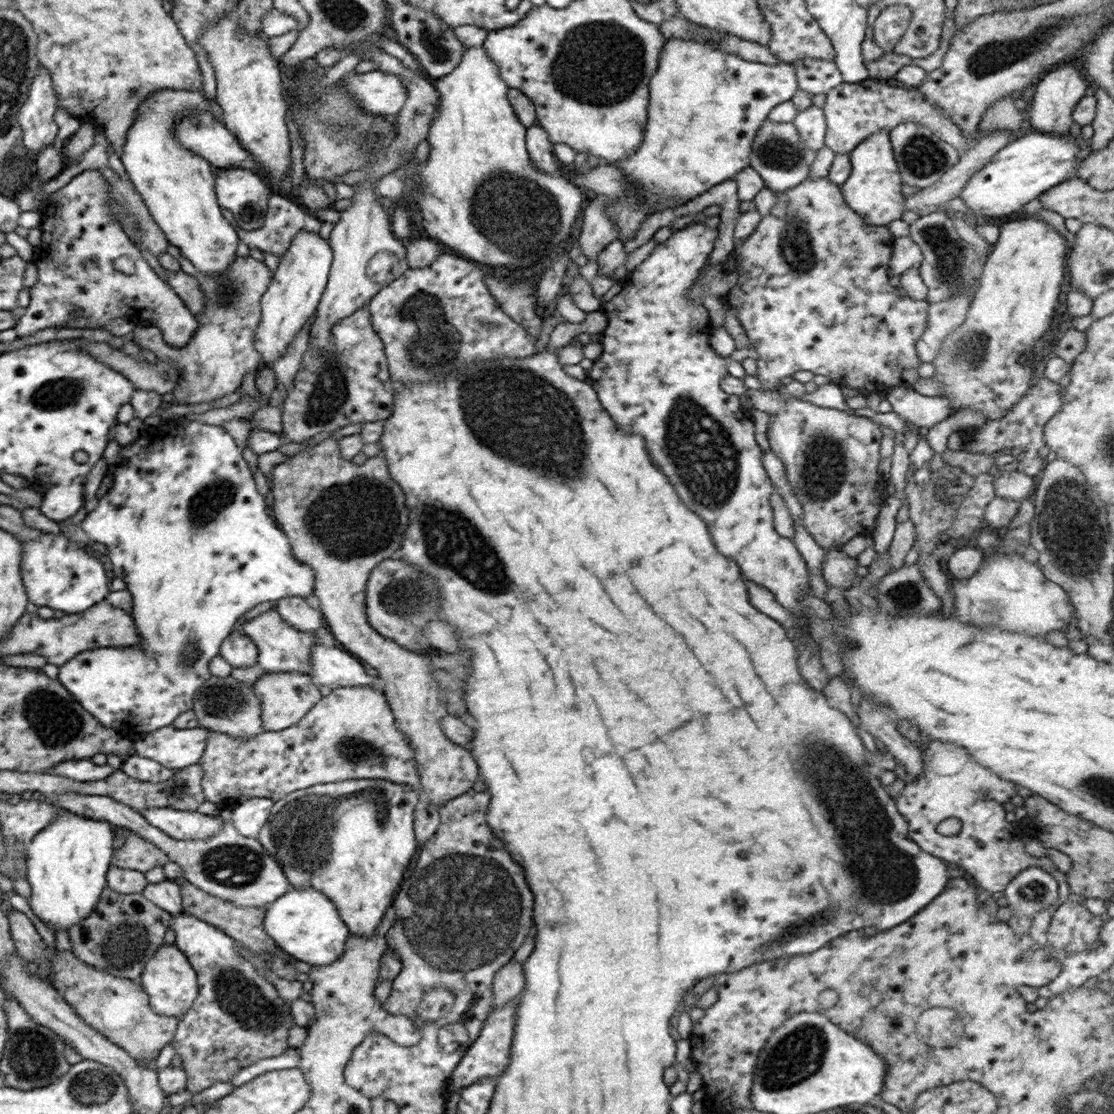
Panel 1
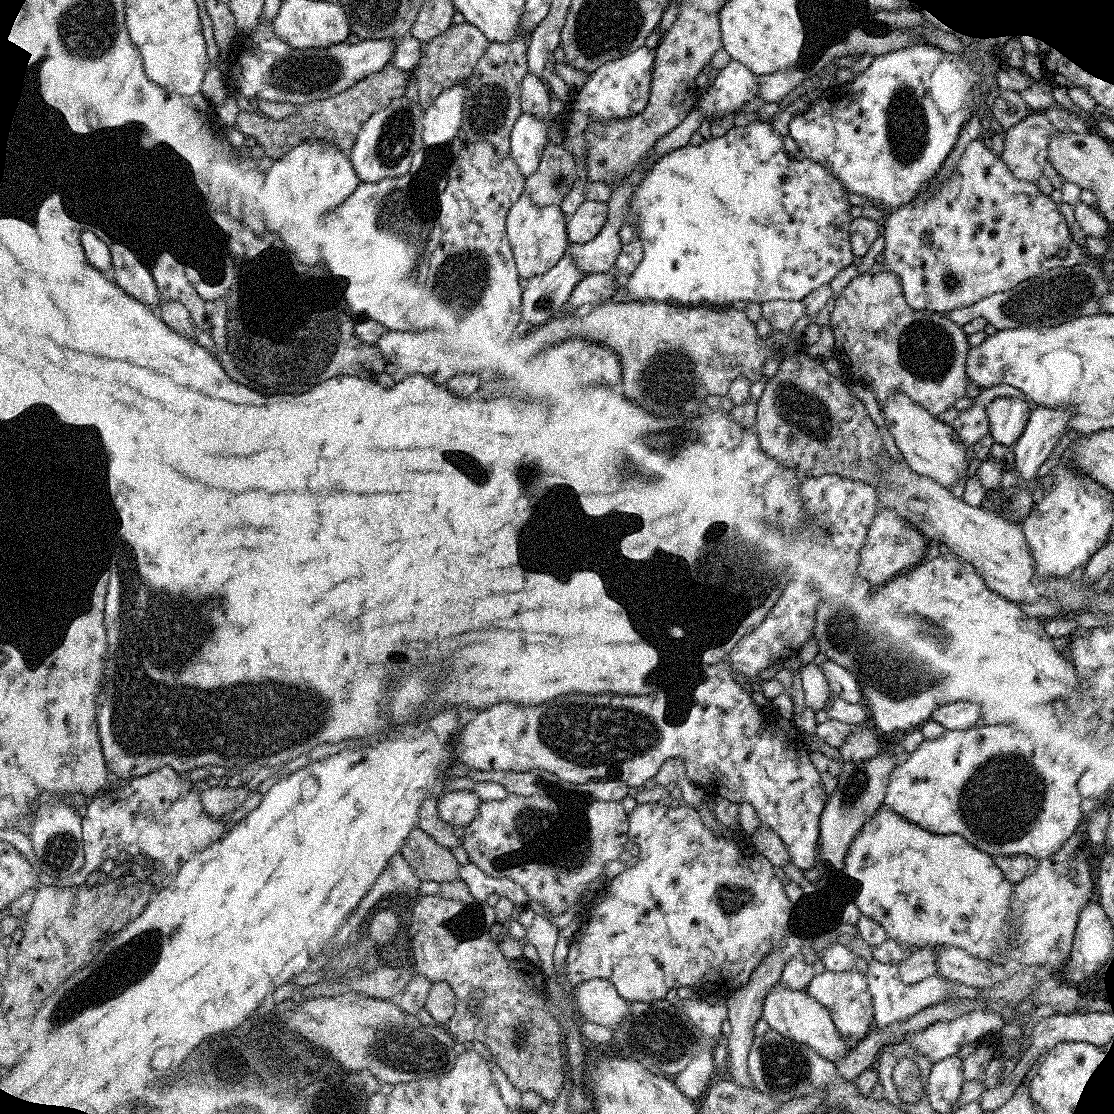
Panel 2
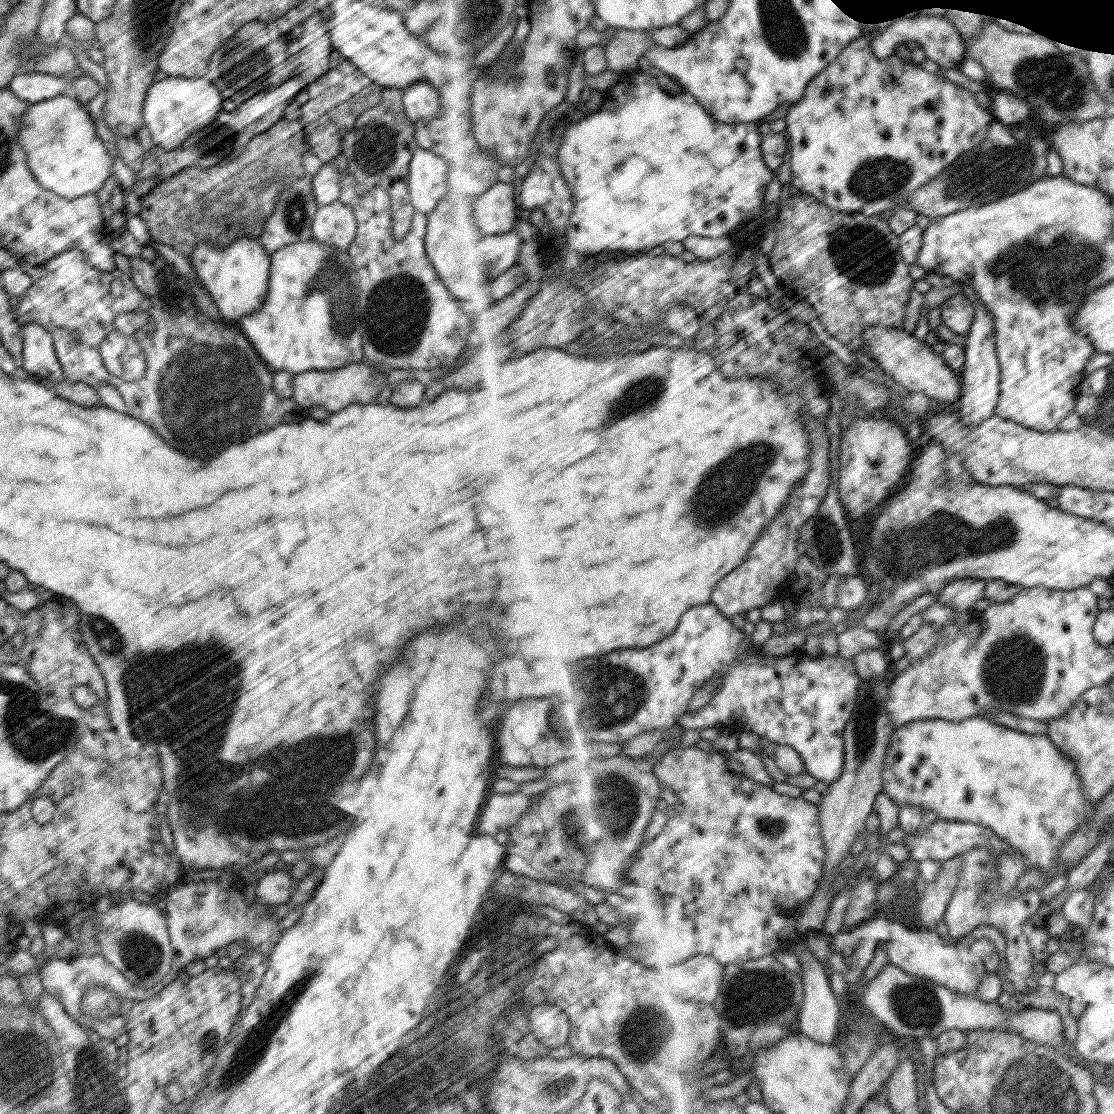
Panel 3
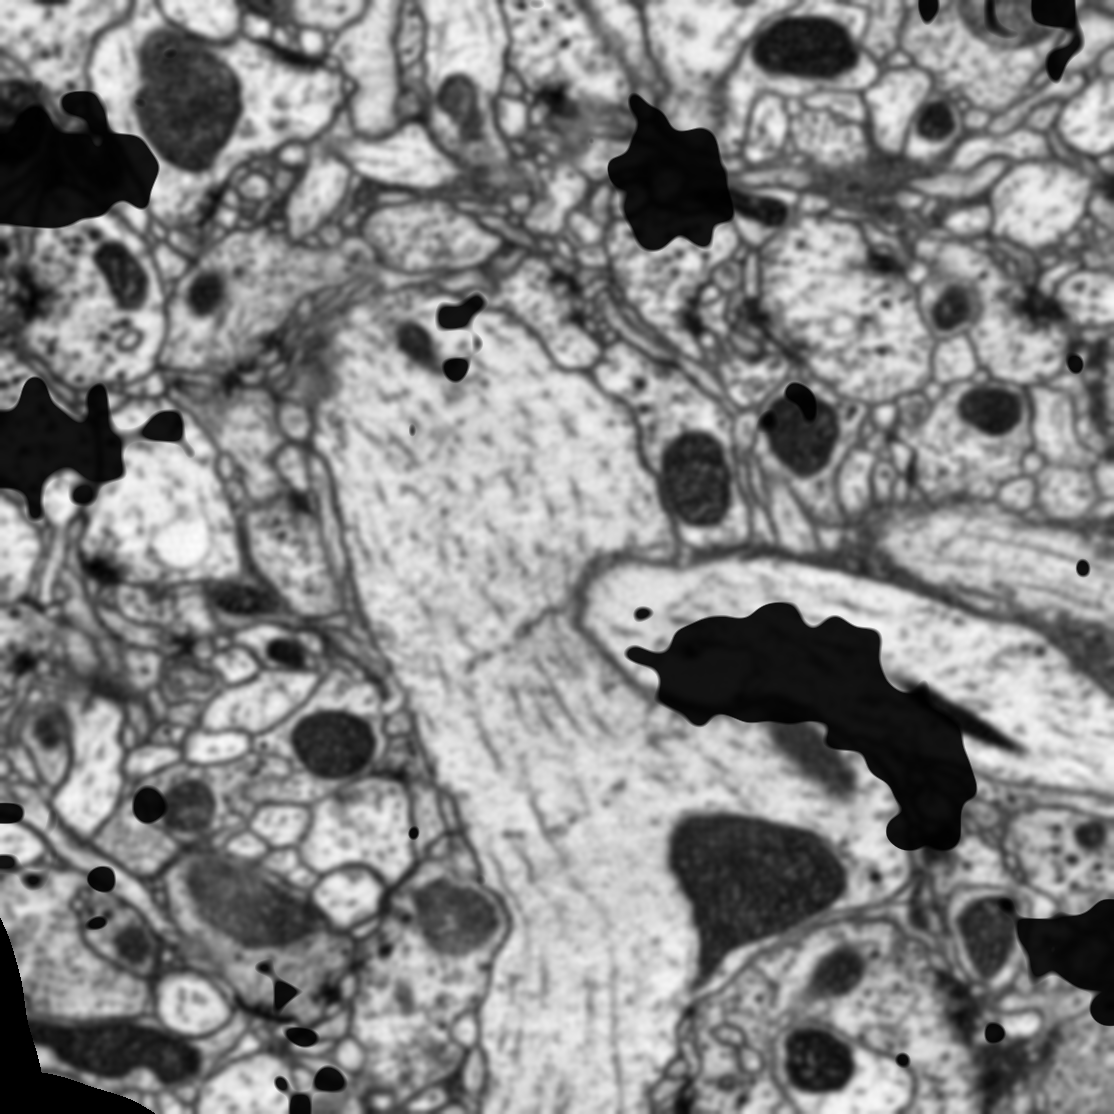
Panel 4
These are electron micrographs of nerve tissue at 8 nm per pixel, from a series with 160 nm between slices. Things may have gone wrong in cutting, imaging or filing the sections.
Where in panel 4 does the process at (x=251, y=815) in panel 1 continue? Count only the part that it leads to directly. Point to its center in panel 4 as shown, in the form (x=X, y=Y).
(x=281, y=825)

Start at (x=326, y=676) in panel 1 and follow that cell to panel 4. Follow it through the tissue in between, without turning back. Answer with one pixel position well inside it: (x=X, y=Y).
(x=274, y=646)

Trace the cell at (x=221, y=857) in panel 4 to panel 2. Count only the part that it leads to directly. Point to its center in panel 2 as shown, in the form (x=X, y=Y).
(x=339, y=119)

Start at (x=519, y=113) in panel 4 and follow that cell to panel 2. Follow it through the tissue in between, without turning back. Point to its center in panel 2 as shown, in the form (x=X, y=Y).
(x=961, y=716)

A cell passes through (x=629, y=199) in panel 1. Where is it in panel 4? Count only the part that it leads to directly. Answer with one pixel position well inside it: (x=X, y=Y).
(x=695, y=31)

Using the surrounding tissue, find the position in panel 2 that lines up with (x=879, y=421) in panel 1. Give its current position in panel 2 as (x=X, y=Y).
(x=557, y=912)

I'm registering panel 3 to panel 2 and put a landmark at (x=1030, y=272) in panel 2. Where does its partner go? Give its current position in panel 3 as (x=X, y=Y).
(x=942, y=160)

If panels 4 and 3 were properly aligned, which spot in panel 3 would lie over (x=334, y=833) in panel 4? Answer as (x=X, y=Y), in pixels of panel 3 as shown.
(x=313, y=290)

